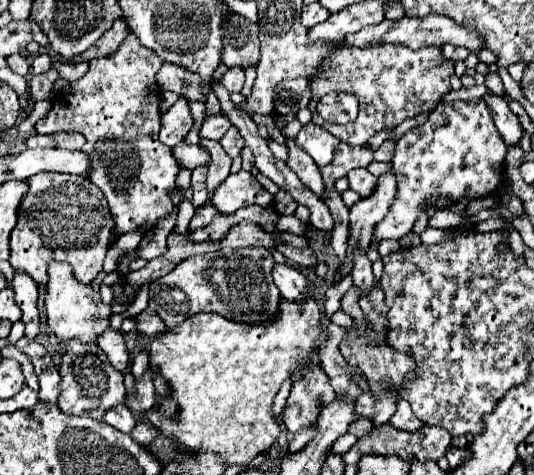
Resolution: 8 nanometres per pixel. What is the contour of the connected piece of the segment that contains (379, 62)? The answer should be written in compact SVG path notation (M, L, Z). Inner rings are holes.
M382 43L382 45L376 45L376 47L370 47L370 49L360 49L360 47L338 47L336 51L332 51L330 53L330 57L322 63L322 67L318 69L318 73L316 73L316 77L312 77L310 79L310 91L312 91L312 99L316 99L316 103L320 101L320 97L322 95L326 95L326 93L352 93L352 95L356 95L358 97L358 105L360 105L360 113L358 113L358 119L356 121L352 121L352 123L346 123L346 125L340 125L340 133L332 133L334 137L336 135L348 135L346 139L340 139L340 141L346 141L348 145L366 145L366 141L374 135L374 133L378 133L378 131L382 131L382 129L392 129L392 127L396 127L396 125L400 125L404 119L412 119L412 117L418 117L420 113L430 113L440 101L442 101L442 97L446 95L446 93L450 93L450 77L454 75L454 63L450 61L450 59L446 59L446 57L442 57L442 49L440 47L422 47L422 49L418 49L418 51L412 51L412 49L408 49L408 47L400 47L400 45L390 45L390 43Z

